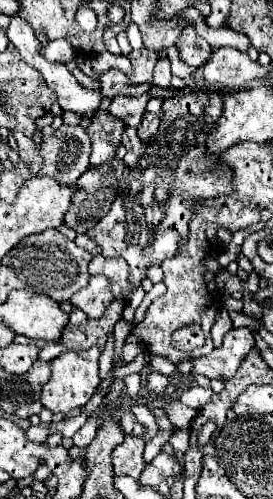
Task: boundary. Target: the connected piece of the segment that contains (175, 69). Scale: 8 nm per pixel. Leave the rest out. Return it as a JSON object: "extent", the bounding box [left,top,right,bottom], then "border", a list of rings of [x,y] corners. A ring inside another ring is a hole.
{"extent":[166,45,196,81],"border":[[[176,45],[168,47],[166,51],[168,51],[168,59],[170,59],[170,63],[172,63],[172,75],[176,75],[176,77],[180,77],[180,79],[186,79],[186,81],[188,81],[188,79],[194,79],[196,69],[192,69],[190,65],[186,65],[186,63],[182,63],[182,61],[178,59]]]}

